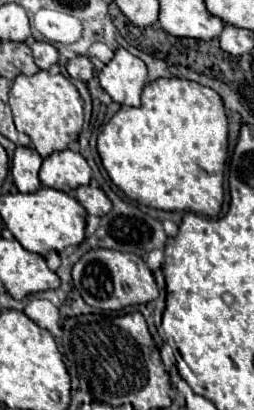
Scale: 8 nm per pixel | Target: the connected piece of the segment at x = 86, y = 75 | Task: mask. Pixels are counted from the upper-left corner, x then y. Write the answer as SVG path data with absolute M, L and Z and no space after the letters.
M75 56L67 62L67 72L75 80L89 82L93 78L93 62L87 56Z

